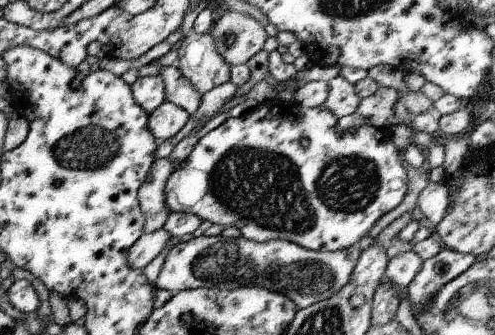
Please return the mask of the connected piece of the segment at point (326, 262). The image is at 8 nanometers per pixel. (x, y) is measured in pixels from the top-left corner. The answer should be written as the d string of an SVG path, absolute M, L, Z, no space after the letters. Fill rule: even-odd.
M199 236L176 244L169 251L155 288L178 293L196 288L235 290L240 286L265 287L291 299L298 310L330 299L350 283L361 254L359 244L336 251L307 250L286 240L257 242L246 239L217 236Z

